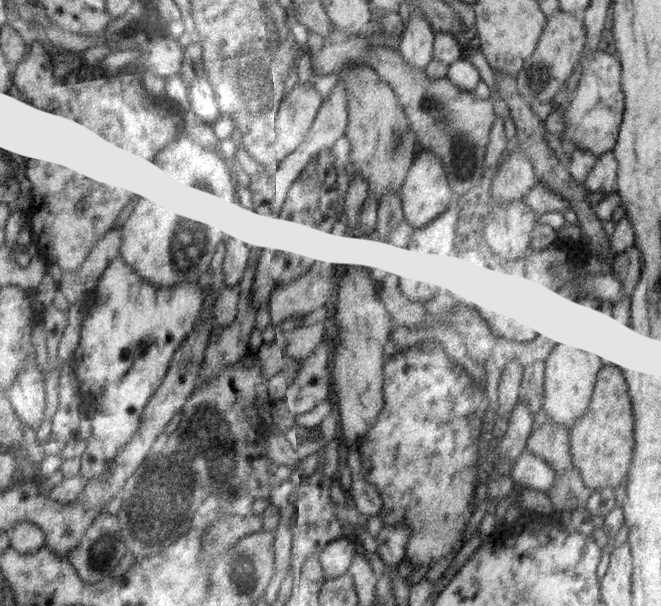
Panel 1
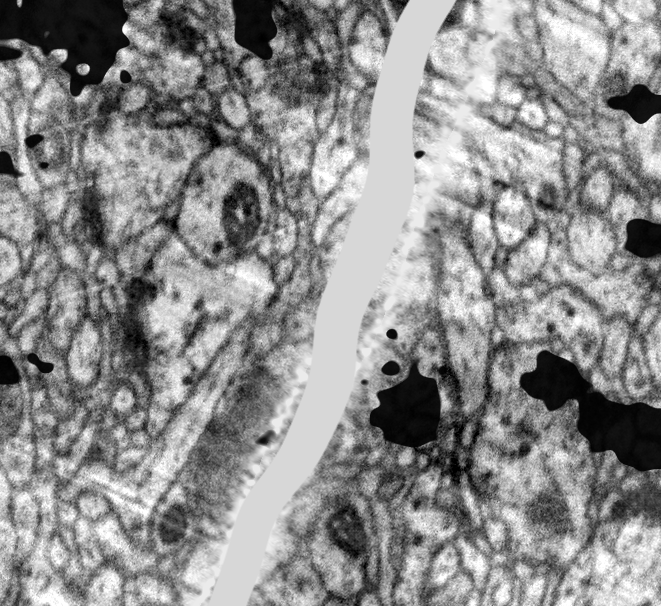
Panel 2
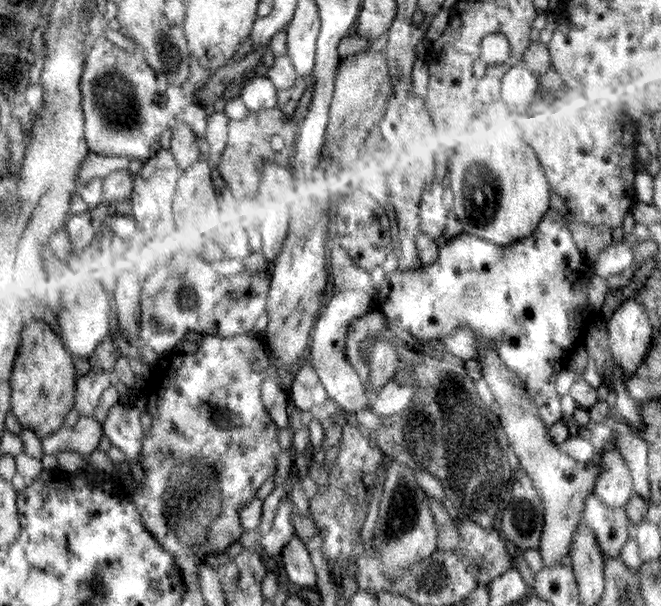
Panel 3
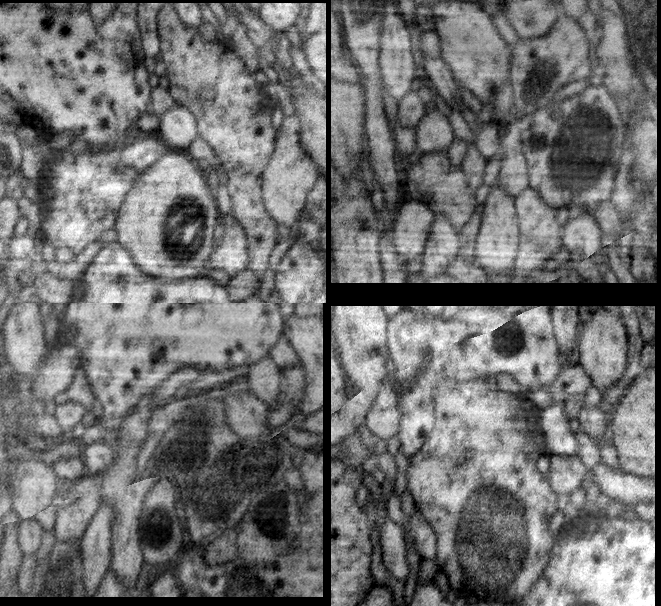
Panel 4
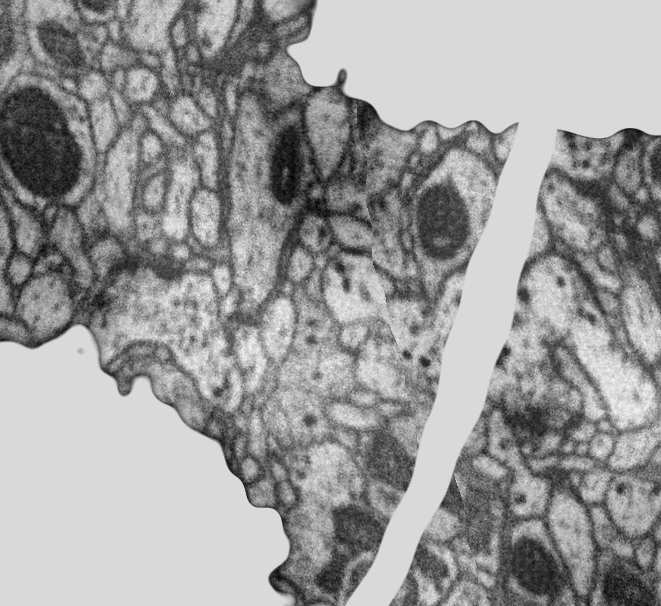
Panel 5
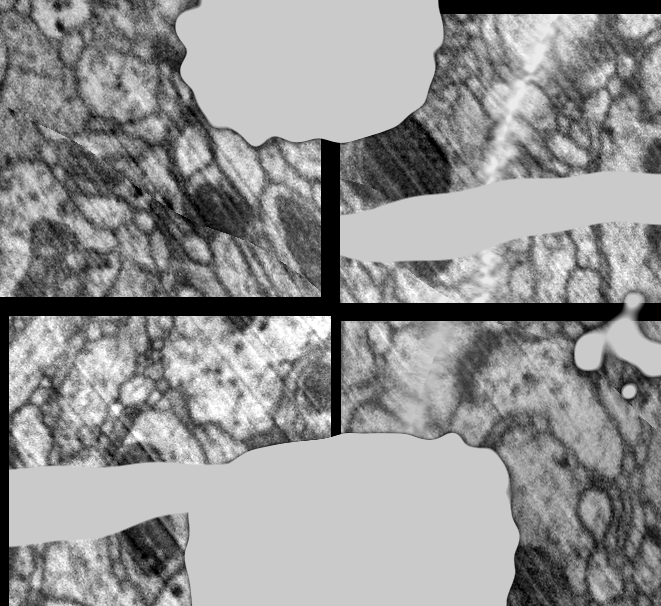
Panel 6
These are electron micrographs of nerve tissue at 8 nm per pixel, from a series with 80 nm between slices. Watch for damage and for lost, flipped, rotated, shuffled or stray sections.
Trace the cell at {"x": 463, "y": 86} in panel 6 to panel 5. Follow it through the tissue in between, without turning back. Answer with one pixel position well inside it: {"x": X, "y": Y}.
{"x": 105, "y": 128}

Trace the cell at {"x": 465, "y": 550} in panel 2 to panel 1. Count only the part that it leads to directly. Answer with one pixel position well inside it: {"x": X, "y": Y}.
{"x": 364, "y": 577}

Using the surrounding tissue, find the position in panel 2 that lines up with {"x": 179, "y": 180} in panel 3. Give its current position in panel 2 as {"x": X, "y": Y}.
{"x": 606, "y": 204}

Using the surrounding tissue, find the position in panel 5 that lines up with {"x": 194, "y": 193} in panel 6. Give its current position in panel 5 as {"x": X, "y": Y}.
{"x": 513, "y": 540}

